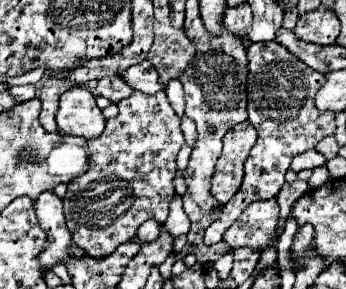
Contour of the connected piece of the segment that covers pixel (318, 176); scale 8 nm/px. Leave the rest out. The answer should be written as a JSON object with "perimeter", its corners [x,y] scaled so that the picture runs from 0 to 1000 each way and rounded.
{"perimeter":[[[931,571],[931,578],[913,578],[908,592],[902,592],[902,612],[890,619],[890,647],[896,654],[919,654],[925,640],[936,640],[942,626],[954,619],[954,592]]]}

